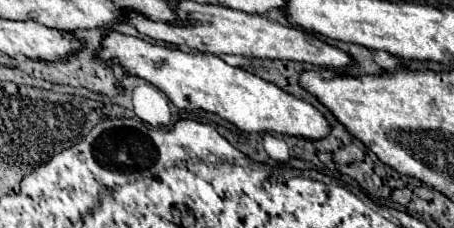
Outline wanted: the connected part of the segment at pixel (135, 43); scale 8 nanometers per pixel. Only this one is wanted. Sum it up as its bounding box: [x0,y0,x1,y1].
[101,31,331,141]

